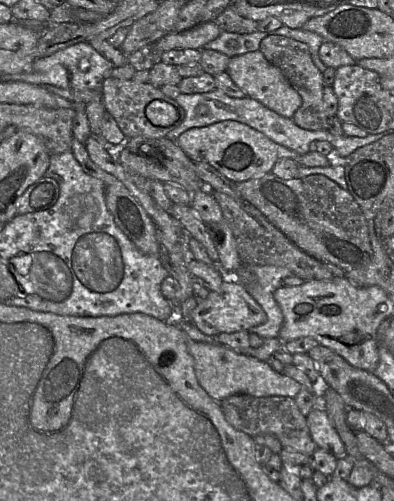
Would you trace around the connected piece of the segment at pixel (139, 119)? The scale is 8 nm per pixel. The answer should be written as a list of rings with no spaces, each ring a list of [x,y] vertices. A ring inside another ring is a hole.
[[[106,77],[102,81],[102,100],[105,106],[105,110],[108,111],[113,116],[120,130],[125,135],[126,140],[131,140],[136,137],[143,137],[145,139],[157,139],[157,138],[166,137],[167,133],[169,133],[173,128],[175,128],[184,119],[184,116],[185,116],[184,109],[178,104],[176,99],[166,96],[165,94],[163,94],[160,88],[154,87],[149,82],[141,83],[133,79],[119,80],[113,77]],[[153,100],[163,100],[163,101],[167,100],[172,103],[176,103],[179,106],[179,110],[181,114],[181,117],[179,117],[177,121],[180,121],[180,122],[176,122],[175,125],[173,124],[167,127],[160,127],[160,126],[153,125],[147,119],[145,114],[146,106]]]

